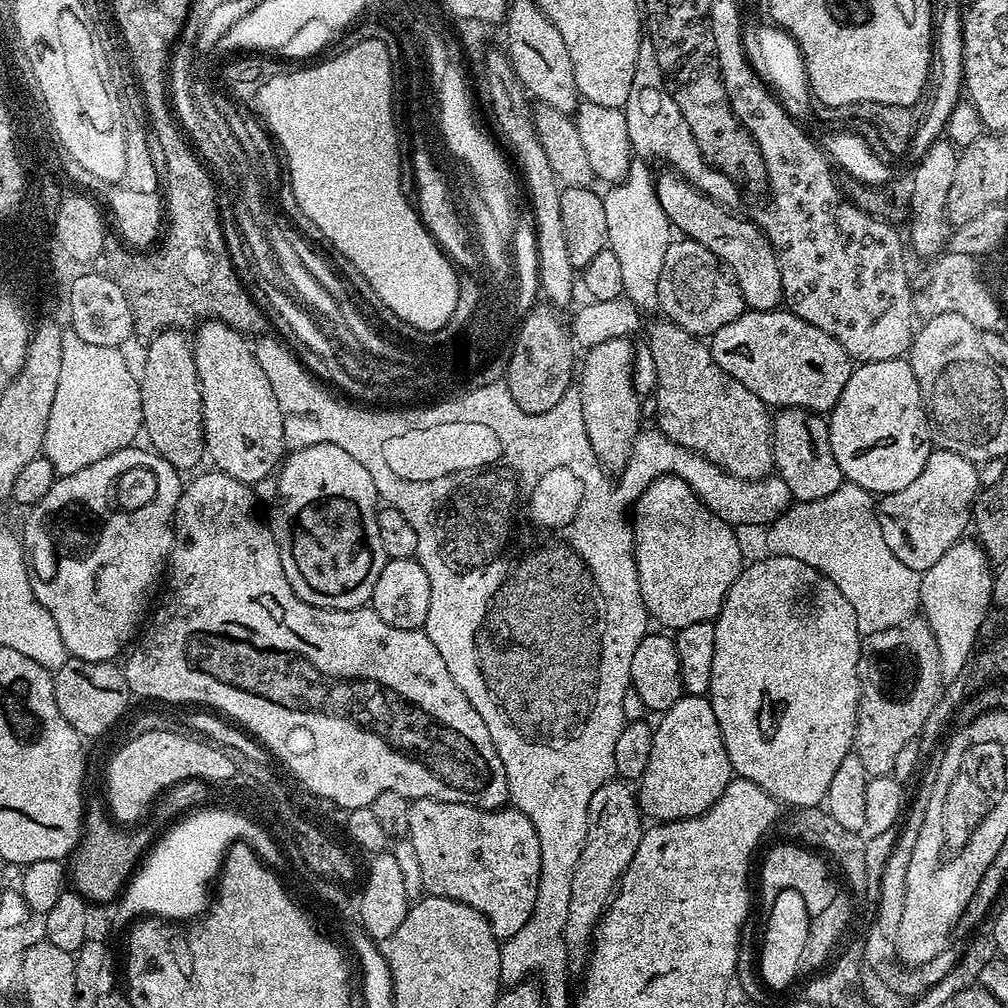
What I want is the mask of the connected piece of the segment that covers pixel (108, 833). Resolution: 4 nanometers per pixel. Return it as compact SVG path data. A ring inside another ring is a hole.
M89 803L84 813L80 840L70 857L71 887L93 905L108 904L112 899L113 903L123 893L128 881L137 871L146 849L153 843L154 835L152 836L151 830L139 828L129 830L113 821L103 803Z

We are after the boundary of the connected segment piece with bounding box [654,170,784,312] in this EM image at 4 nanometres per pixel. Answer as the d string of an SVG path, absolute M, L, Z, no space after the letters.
M664 170L661 176L657 175L654 183L658 202L662 202L662 210L666 210L666 218L671 222L673 229L687 239L706 246L706 250L714 253L721 264L730 269L731 275L740 287L745 309L771 312L781 307L784 291L782 274L778 270L778 258L757 224L723 207L705 192L699 192L687 180L671 170Z

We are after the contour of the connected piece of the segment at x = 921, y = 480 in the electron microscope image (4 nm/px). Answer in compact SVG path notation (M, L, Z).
M936 448L930 458L926 458L922 474L918 474L910 486L879 497L876 514L882 526L882 538L886 538L886 546L890 546L902 566L910 566L910 570L922 574L930 570L950 546L965 539L967 532L964 531L967 528L969 531L973 523L972 509L982 487L982 479L976 472L979 472L977 465L962 458L962 454Z

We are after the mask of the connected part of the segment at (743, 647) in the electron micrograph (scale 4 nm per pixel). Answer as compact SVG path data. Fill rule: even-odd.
M765 555L765 560L756 560L740 569L738 578L730 586L724 599L722 610L714 621L714 670L710 674L710 690L707 699L712 701L712 716L718 718L720 739L726 746L731 771L741 780L754 782L773 796L781 805L798 808L815 808L823 805L826 790L842 758L853 751L856 739L856 711L858 710L858 658L860 657L861 635L858 630L858 618L854 618L854 606L830 578L824 577L814 566L806 565L797 558Z

